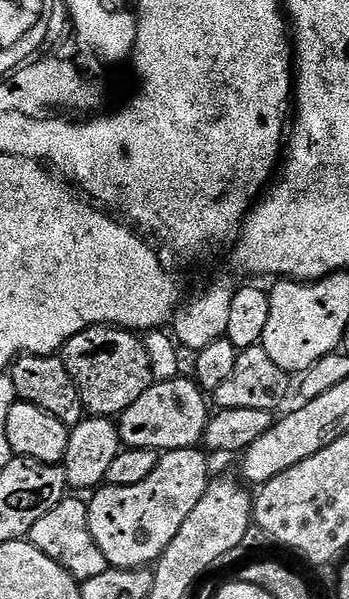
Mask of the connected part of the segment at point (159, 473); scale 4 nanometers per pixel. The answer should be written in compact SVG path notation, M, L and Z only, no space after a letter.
M202 448L174 449L163 453L149 479L133 483L133 487L113 487L104 484L94 490L87 501L89 531L101 547L112 569L141 569L154 566L159 556L173 543L181 523L189 519L193 507L205 495L209 474L208 454Z

